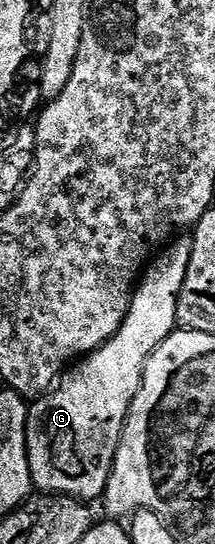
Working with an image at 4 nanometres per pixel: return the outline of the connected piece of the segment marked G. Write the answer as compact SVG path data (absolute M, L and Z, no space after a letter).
M178 237L165 244L151 258L134 292L128 317L103 347L77 360L45 395L29 404L26 416L26 452L30 462L30 481L39 492L64 495L79 501L91 501L103 494L114 458L126 428L132 401L142 384L148 361L158 346L178 327L178 298L184 289L188 261L192 257L192 238Z

